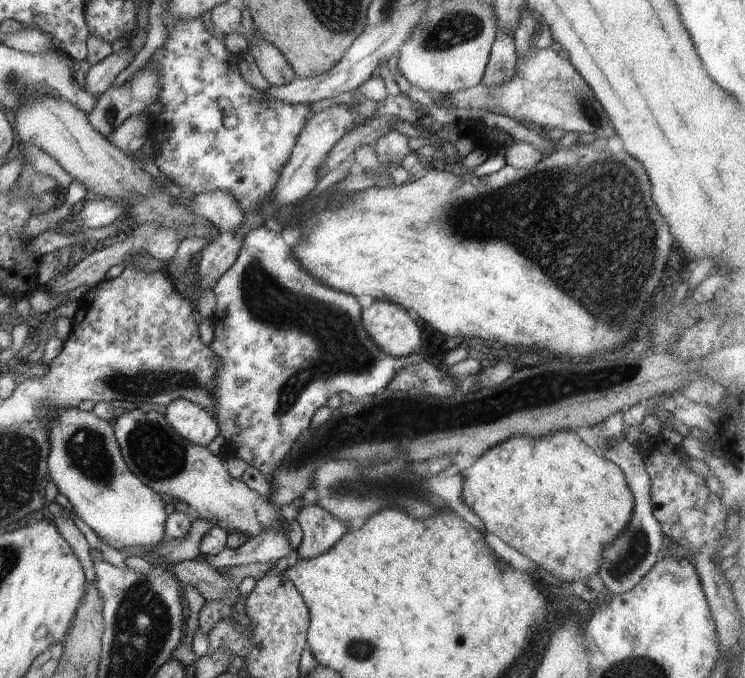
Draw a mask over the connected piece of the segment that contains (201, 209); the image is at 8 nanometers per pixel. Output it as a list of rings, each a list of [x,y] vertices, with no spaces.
[[[214,191],[203,192],[194,197],[194,202],[186,201],[187,207],[194,211],[200,218],[207,219],[216,225],[222,233],[238,233],[245,224],[245,214],[237,201],[229,192]]]

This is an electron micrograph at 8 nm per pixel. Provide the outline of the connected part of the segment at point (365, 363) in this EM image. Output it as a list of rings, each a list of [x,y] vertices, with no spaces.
[[[268,225],[251,228],[243,234],[237,259],[224,274],[221,274],[213,292],[216,295],[216,311],[212,315],[214,334],[209,347],[215,356],[219,358],[222,367],[217,368],[213,378],[213,385],[210,385],[210,393],[214,398],[213,412],[210,412],[210,414],[216,419],[219,426],[219,434],[224,436],[228,448],[236,454],[236,457],[243,459],[246,466],[254,466],[256,470],[262,472],[268,481],[272,480],[276,469],[280,468],[282,461],[286,458],[289,451],[292,450],[295,440],[308,430],[314,412],[326,405],[326,401],[330,396],[344,391],[351,394],[355,399],[363,399],[378,392],[384,392],[384,388],[388,386],[394,375],[401,368],[428,359],[437,360],[440,356],[440,353],[437,352],[435,354],[430,353],[426,357],[424,351],[420,349],[410,357],[393,357],[380,350],[380,347],[375,345],[375,342],[371,339],[371,336],[368,336],[363,327],[362,309],[357,297],[329,287],[327,284],[321,283],[321,280],[318,280],[312,274],[308,274],[308,270],[302,268],[301,262],[297,259],[289,243],[288,236]]]

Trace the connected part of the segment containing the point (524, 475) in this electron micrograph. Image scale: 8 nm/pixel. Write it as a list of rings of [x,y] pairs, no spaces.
[[[557,431],[548,437],[540,437],[534,439],[526,435],[519,437],[510,437],[508,440],[489,448],[477,462],[469,468],[460,472],[463,478],[463,500],[476,516],[484,522],[484,530],[488,534],[498,536],[523,554],[528,556],[530,560],[534,560],[538,566],[542,566],[544,570],[548,570],[550,574],[558,576],[565,584],[573,582],[585,582],[591,576],[594,576],[602,566],[604,560],[604,549],[612,544],[618,536],[620,536],[630,519],[634,510],[634,495],[628,486],[623,470],[605,456],[599,456],[591,447],[587,446],[580,436],[574,431]]]

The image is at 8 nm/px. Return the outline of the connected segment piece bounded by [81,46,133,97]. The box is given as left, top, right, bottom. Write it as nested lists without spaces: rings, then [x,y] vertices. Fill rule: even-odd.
[[[127,46],[120,50],[120,52],[110,53],[103,61],[90,66],[85,74],[85,82],[81,87],[88,94],[99,97],[112,86],[114,78],[116,78],[132,60]]]

